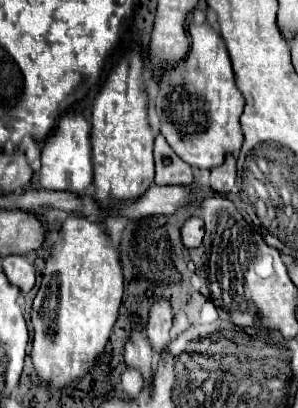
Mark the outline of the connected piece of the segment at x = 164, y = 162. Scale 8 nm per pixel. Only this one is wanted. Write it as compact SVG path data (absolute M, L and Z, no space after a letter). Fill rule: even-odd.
M163 135L155 137L155 185L163 183L193 183L191 165L187 165L165 141Z

